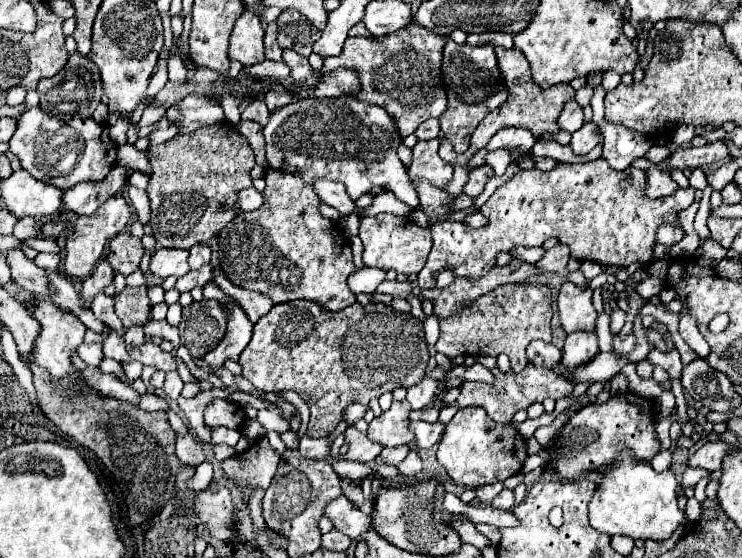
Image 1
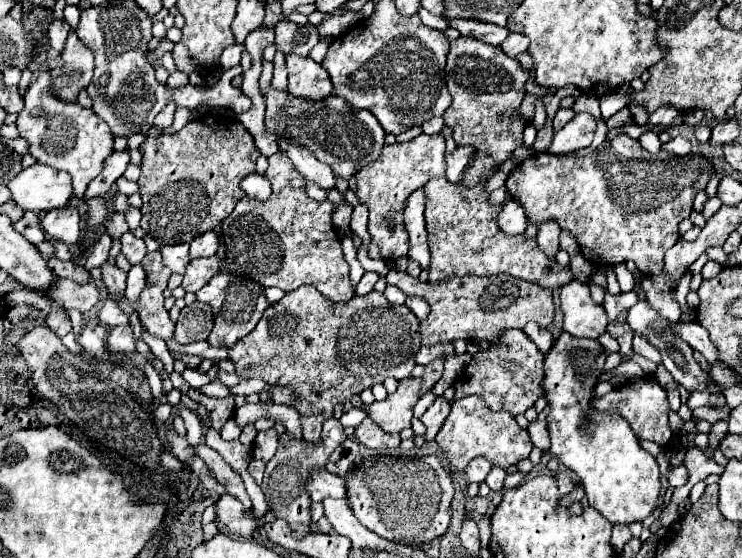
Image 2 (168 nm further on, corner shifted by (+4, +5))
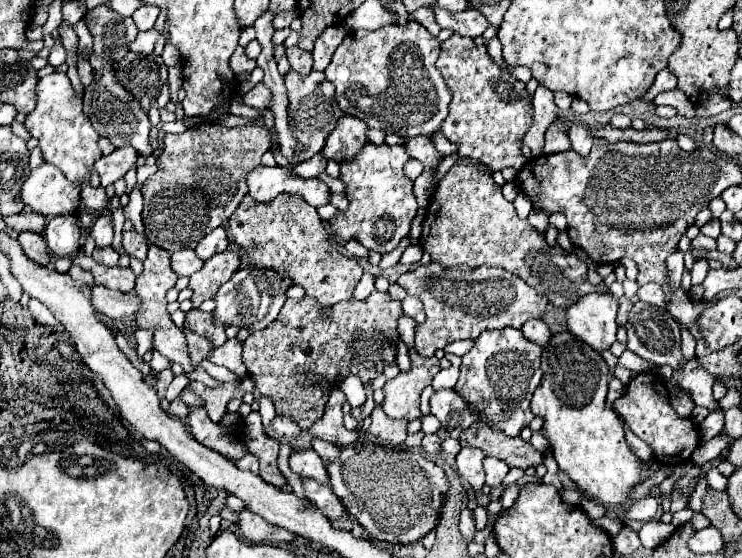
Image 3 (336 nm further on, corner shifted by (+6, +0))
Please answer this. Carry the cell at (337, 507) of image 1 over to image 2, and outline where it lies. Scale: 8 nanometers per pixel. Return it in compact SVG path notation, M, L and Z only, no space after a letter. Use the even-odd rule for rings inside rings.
M313 471L311 481L307 483L307 491L313 501L323 501L327 497L331 499L347 499L347 487L345 481L337 475L331 475L329 471Z

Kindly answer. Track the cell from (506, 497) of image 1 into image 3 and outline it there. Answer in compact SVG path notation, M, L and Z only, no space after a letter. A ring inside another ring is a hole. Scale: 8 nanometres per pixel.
M485 458L483 468L487 472L487 484L489 486L499 486L509 472L509 466L499 458Z

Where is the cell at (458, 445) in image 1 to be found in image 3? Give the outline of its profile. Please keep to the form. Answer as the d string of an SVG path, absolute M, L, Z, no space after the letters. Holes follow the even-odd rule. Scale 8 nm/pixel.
M475 412L479 422L467 428L461 434L461 446L463 448L481 448L487 456L501 458L509 466L515 468L529 468L529 466L541 466L543 464L543 454L537 452L529 442L521 438L509 438L503 432L493 432L489 424L483 422L481 412Z

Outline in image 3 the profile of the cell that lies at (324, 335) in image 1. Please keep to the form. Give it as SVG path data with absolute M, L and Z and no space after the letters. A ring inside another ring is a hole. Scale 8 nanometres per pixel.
M373 290L365 300L345 300L333 306L329 318L321 318L321 306L305 296L301 302L287 300L279 318L265 330L251 332L243 346L243 364L257 380L257 390L271 398L277 414L293 416L303 430L323 416L327 396L317 388L297 386L297 372L311 370L317 380L331 384L329 392L339 388L339 382L349 374L357 374L363 384L371 382L383 372L383 364L395 362L397 350L397 320L403 314L401 302L391 300L389 294Z

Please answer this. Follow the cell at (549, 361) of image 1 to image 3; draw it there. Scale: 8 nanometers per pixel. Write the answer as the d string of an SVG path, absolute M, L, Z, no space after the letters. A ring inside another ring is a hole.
M527 320L527 324L521 326L521 330L523 330L527 340L539 342L541 346L545 346L551 338L551 330L547 328L547 324L543 320Z

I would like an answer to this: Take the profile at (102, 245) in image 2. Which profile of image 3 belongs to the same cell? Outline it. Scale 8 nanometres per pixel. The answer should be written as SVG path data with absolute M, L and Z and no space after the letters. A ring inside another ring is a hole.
M101 214L95 220L95 226L91 228L91 234L95 236L99 248L111 246L111 242L113 242L113 216L111 214L107 214L107 216Z

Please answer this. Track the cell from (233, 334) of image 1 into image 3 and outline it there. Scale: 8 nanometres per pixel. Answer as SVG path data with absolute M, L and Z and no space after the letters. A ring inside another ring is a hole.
M241 268L231 276L229 282L219 288L215 296L215 320L223 326L249 326L249 330L263 330L277 318L281 306L287 300L285 292L289 288L289 276L281 276L279 272L273 272L269 268Z

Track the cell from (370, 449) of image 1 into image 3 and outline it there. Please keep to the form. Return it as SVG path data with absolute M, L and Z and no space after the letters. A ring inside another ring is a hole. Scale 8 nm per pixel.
M375 406L371 412L371 426L367 434L383 446L399 446L407 438L407 420L389 420L383 408Z

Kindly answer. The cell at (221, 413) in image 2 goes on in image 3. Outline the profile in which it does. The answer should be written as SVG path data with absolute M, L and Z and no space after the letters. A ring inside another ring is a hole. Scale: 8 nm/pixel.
M239 380L229 382L229 384L221 384L221 386L215 388L215 390L207 388L207 386L201 384L201 382L191 382L189 388L195 388L197 394L205 400L205 404L207 404L207 414L209 414L209 418L211 418L215 424L217 424L217 422L221 420L221 416L227 412L227 402L229 402L231 398L239 398L239 396L245 394L245 390L239 388Z

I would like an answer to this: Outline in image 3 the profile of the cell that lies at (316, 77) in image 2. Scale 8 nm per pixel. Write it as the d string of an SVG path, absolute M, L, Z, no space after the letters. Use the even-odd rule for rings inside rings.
M291 70L285 76L285 86L287 86L287 96L289 96L289 126L297 140L297 158L299 162L303 162L315 156L317 152L321 152L329 132L333 132L333 124L337 124L343 112L335 100L333 84L325 78L323 72L313 70L311 74L303 76Z

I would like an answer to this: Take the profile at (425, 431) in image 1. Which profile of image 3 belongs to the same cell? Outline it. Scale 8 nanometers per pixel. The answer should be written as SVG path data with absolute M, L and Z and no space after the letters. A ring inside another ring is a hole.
M451 388L433 392L429 404L431 404L433 416L437 416L441 422L441 428L437 434L443 440L451 436L459 438L461 432L469 428L469 424L473 424L473 408Z

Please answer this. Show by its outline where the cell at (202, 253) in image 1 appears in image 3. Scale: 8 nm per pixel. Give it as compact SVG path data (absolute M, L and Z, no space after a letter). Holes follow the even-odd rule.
M223 226L215 228L211 234L207 234L195 248L197 256L201 256L201 260L207 260L209 256L217 254L217 252L225 252L229 246L229 240L227 240L227 230Z

